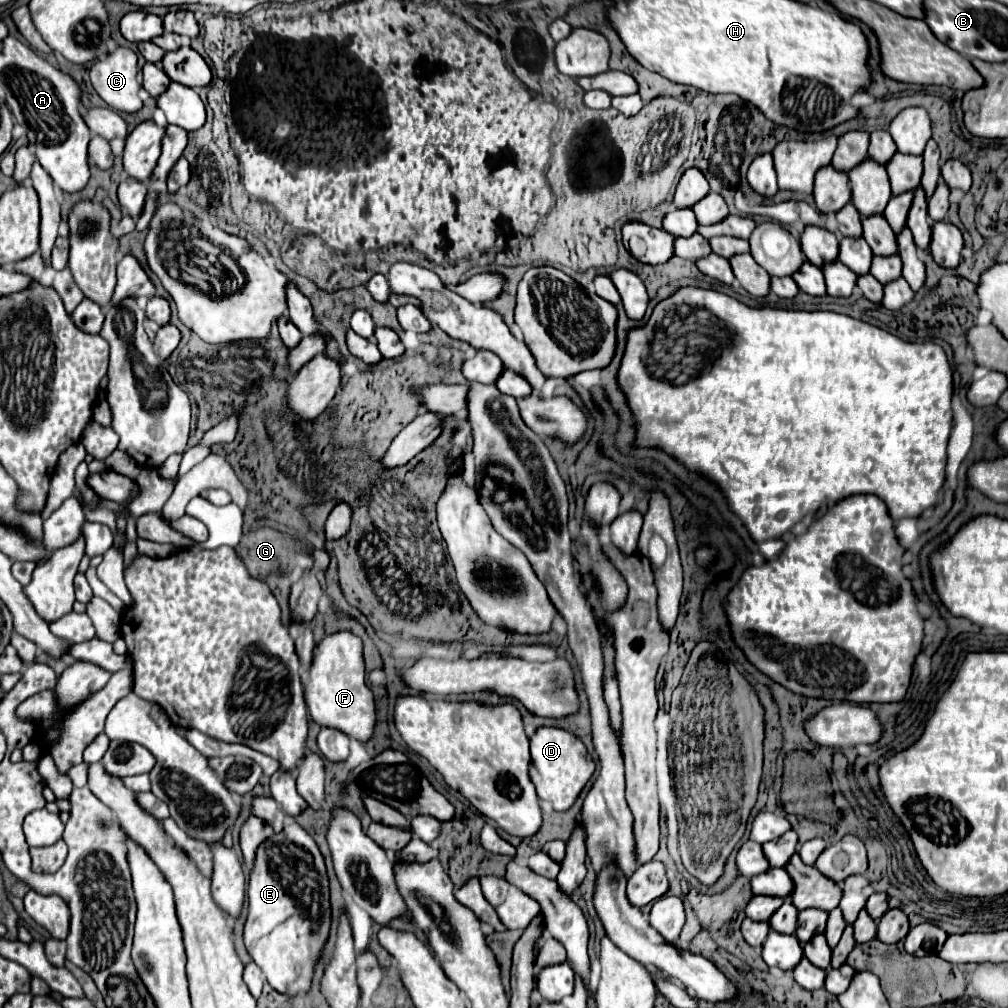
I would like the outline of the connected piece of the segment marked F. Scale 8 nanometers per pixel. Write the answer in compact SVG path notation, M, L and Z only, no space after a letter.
M349 630L327 634L315 644L309 682L305 686L305 702L311 718L319 726L329 726L345 732L355 740L369 740L375 726L375 702L365 684L365 660L361 638Z

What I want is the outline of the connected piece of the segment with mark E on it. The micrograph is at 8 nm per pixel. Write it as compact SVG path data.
M289 822L279 834L273 834L269 840L261 844L261 848L257 848L255 864L249 876L247 898L249 908L245 920L245 946L249 956L263 970L267 982L277 992L289 996L307 992L311 986L313 964L329 932L329 880L323 856L315 840L297 822Z

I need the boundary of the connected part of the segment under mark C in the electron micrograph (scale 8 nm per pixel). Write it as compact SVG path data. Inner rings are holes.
M115 48L107 60L99 60L91 68L91 84L113 110L135 114L143 106L137 96L141 88L137 80L137 56L129 48Z

